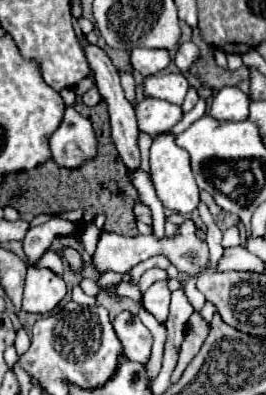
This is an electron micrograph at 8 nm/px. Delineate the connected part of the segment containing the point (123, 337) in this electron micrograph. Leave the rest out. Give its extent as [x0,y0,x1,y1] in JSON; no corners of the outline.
[113,311,153,363]

